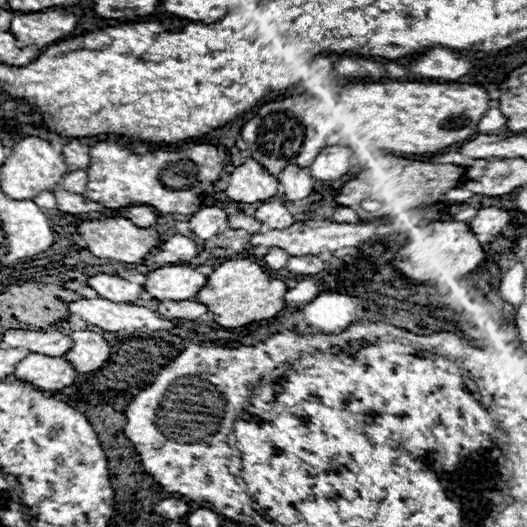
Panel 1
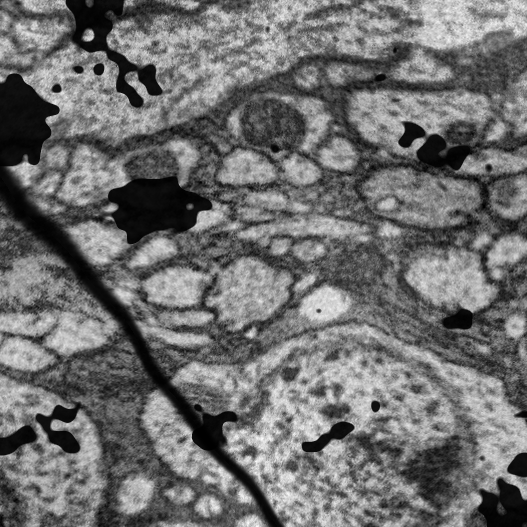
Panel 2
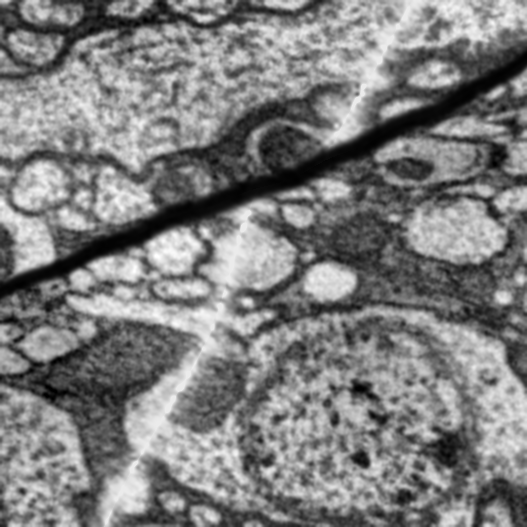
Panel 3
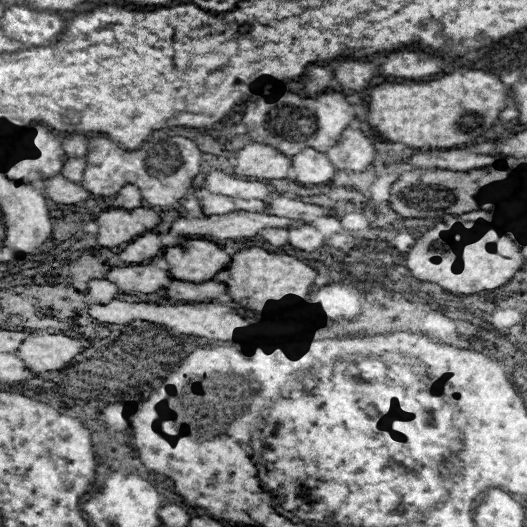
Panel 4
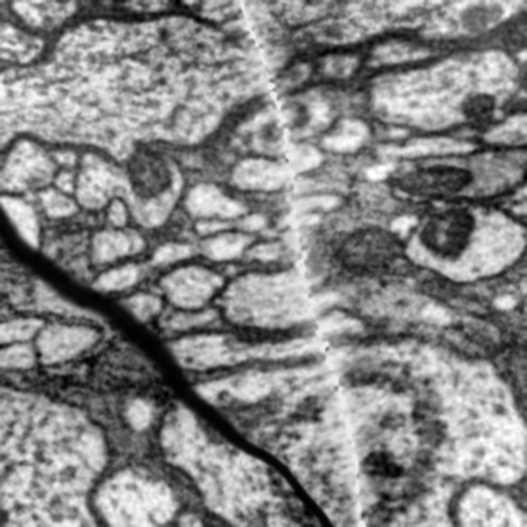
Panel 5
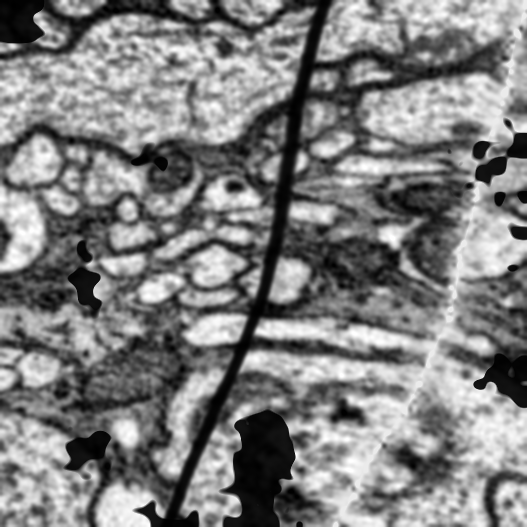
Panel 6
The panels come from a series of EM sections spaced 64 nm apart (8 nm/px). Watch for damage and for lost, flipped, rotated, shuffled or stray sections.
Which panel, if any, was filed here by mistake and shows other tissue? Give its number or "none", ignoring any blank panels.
none

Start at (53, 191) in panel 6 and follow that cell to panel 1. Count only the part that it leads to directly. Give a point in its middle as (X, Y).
(70, 204)

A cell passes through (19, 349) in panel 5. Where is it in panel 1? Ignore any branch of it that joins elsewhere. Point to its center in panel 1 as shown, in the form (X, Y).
(52, 374)

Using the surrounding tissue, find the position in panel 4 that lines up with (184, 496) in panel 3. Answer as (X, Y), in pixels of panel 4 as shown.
(184, 511)

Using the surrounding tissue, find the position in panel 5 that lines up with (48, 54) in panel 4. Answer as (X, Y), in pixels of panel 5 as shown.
(33, 73)

